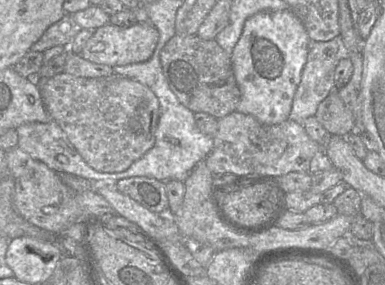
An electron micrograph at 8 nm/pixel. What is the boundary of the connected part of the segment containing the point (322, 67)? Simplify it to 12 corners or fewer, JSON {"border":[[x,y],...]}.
{"border":[[340,35],[311,45],[289,119],[303,125],[335,87]]}

